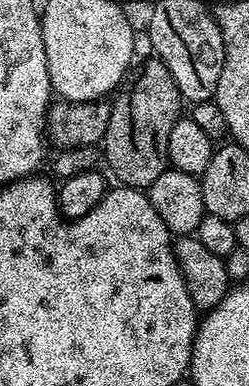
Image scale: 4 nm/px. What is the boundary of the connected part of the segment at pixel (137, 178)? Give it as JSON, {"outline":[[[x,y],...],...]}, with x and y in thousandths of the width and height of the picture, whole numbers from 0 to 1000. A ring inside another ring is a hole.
{"outline":[[[622,145],[598,153],[598,161],[566,166],[562,184],[546,194],[534,189],[494,215],[478,241],[446,256],[442,321],[426,321],[410,370],[410,409],[418,420],[434,417],[434,430],[450,438],[446,459],[466,459],[462,469],[486,482],[534,482],[538,490],[574,495],[590,495],[594,482],[618,477],[618,466],[635,466],[659,440],[679,438],[683,332],[699,332],[707,313],[731,303],[731,256],[715,218],[699,218],[699,197],[683,197],[683,176],[667,176],[667,166]]]}

